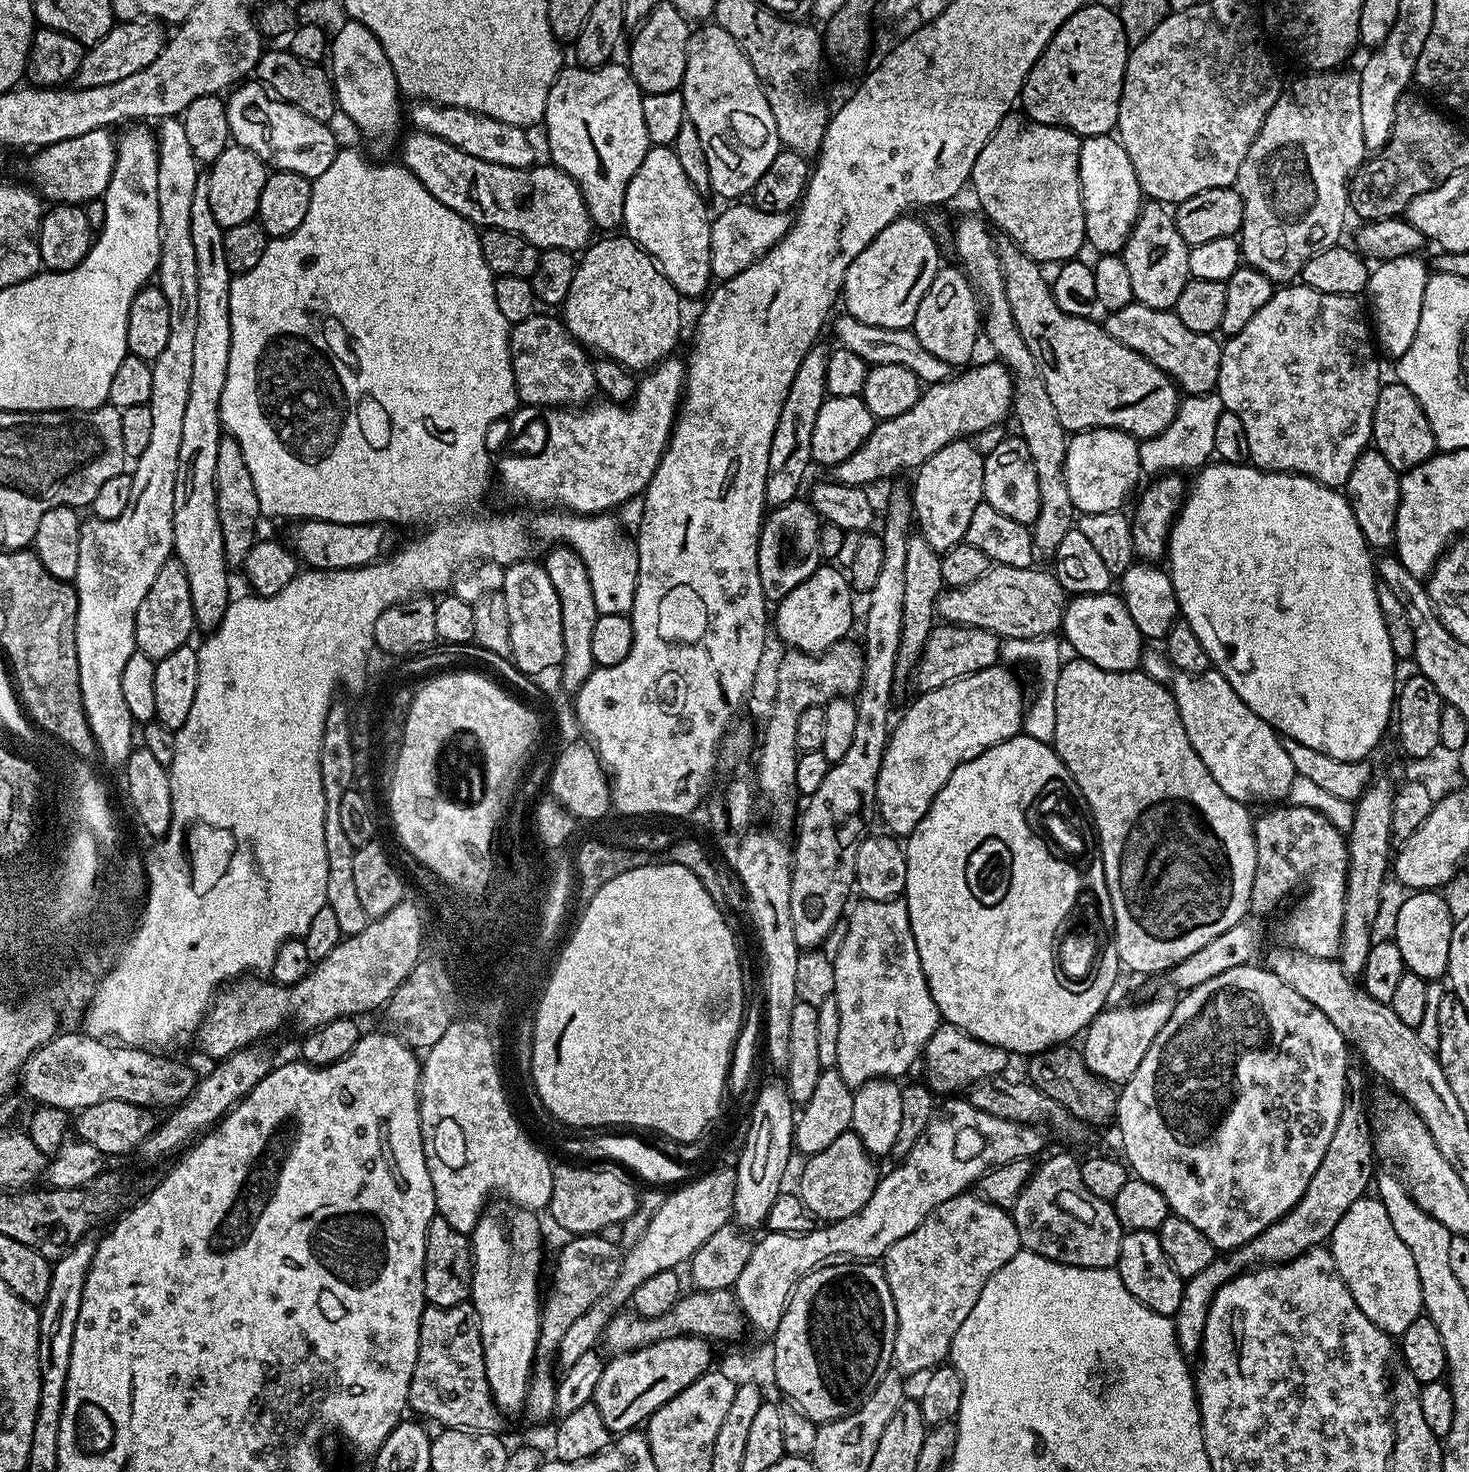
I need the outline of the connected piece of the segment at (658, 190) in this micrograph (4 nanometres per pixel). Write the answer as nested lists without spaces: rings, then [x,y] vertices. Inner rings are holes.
[[[668,146],[649,147],[646,158],[642,158],[642,166],[638,166],[638,174],[634,174],[634,178],[630,178],[630,186],[626,186],[623,231],[629,240],[656,261],[661,274],[684,298],[700,295],[703,297],[714,280],[710,266],[712,220],[710,215],[708,216],[704,200],[705,197],[698,190],[694,190],[694,186],[690,186],[690,178],[686,178],[682,165],[678,163],[678,154],[674,154]]]

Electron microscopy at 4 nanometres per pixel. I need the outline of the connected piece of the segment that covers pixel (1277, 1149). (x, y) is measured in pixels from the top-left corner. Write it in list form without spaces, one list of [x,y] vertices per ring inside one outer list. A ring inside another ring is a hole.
[[[1252,962],[1242,964],[1185,991],[1176,1000],[1170,1022],[1162,1026],[1150,1050],[1146,1050],[1146,1058],[1142,1058],[1138,1070],[1134,1070],[1131,1078],[1119,1089],[1116,1101],[1115,1123],[1120,1124],[1120,1140],[1124,1143],[1122,1156],[1135,1179],[1150,1182],[1150,1186],[1154,1186],[1162,1198],[1166,1198],[1169,1209],[1175,1215],[1186,1218],[1190,1226],[1202,1230],[1202,1234],[1210,1238],[1217,1250],[1240,1248],[1246,1242],[1258,1238],[1262,1230],[1282,1219],[1299,1202],[1302,1194],[1306,1194],[1306,1186],[1310,1186],[1310,1178],[1314,1178],[1318,1166],[1322,1166],[1326,1146],[1330,1146],[1330,1138],[1338,1127],[1348,1088],[1350,1048],[1338,1026],[1334,1026],[1334,1022],[1330,1022],[1330,1018],[1326,1018],[1318,1006],[1306,1002],[1298,990],[1286,986],[1286,982],[1282,982],[1282,978],[1278,978],[1278,974],[1274,974],[1267,966],[1255,966]]]

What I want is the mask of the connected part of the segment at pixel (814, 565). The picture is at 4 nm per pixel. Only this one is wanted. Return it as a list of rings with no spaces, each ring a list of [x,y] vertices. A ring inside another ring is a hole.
[[[797,498],[786,502],[786,506],[773,508],[764,517],[760,526],[760,541],[758,542],[758,578],[762,578],[764,598],[769,602],[779,602],[794,590],[794,586],[802,586],[814,570],[822,567],[820,558],[820,525],[822,521],[819,514],[813,510],[807,499]]]

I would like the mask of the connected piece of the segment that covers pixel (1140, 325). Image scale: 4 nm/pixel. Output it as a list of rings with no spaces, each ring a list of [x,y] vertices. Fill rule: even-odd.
[[[1133,302],[1122,310],[1109,313],[1104,325],[1112,337],[1118,338],[1127,348],[1142,354],[1167,376],[1171,376],[1187,395],[1202,396],[1215,389],[1220,369],[1221,341],[1216,341],[1215,335],[1188,329],[1175,311]]]

